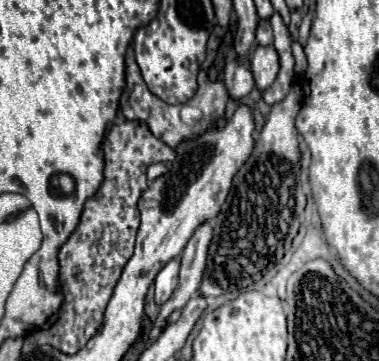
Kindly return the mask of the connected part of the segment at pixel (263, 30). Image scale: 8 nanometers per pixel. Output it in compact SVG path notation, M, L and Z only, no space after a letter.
M260 21L256 29L256 43L258 45L270 45L272 43L272 27L268 21Z

